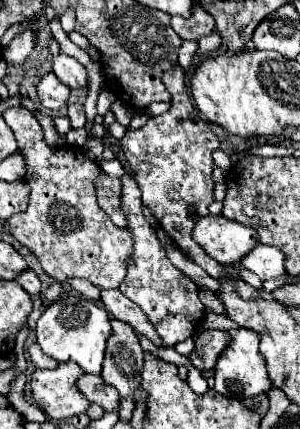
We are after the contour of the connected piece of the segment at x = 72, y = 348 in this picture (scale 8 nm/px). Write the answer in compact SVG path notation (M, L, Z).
M63 296L59 298L57 302L49 304L47 310L41 314L41 318L37 320L37 342L41 346L41 350L51 356L53 360L57 362L69 362L73 360L75 364L81 366L83 372L87 374L101 374L101 366L103 366L103 356L105 356L105 342L109 338L109 330L111 330L111 324L109 324L109 314L99 308L97 304L81 298L81 296Z

